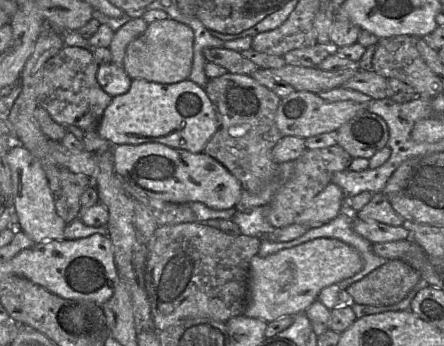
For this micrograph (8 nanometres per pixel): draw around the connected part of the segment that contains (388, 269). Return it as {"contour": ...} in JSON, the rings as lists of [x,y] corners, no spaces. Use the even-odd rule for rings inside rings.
{"contour":[[[391,259],[346,288],[352,303],[385,306],[403,300],[422,280],[421,274],[402,259]]]}

